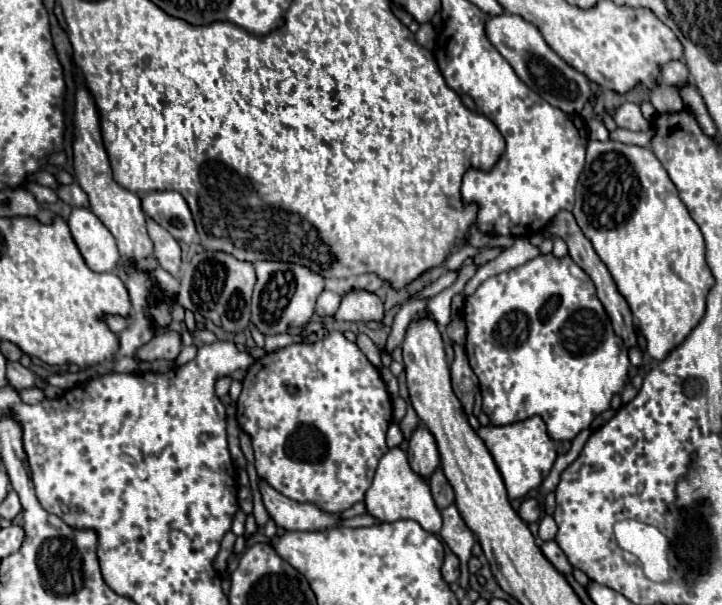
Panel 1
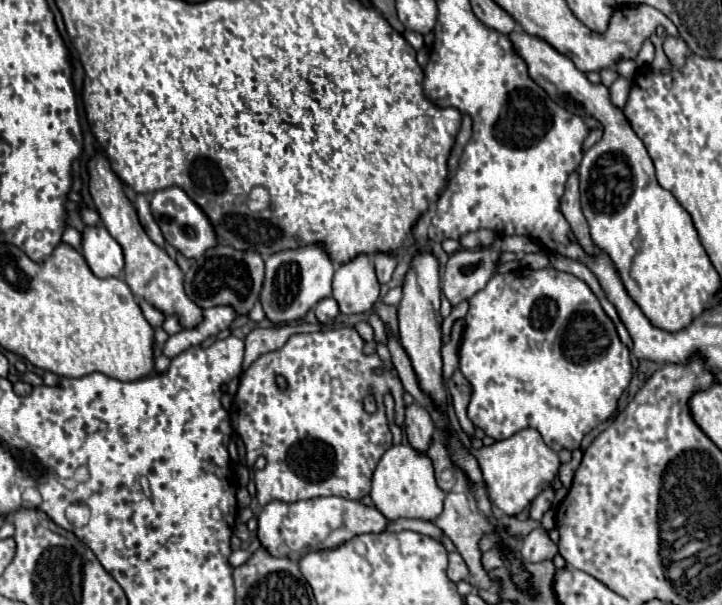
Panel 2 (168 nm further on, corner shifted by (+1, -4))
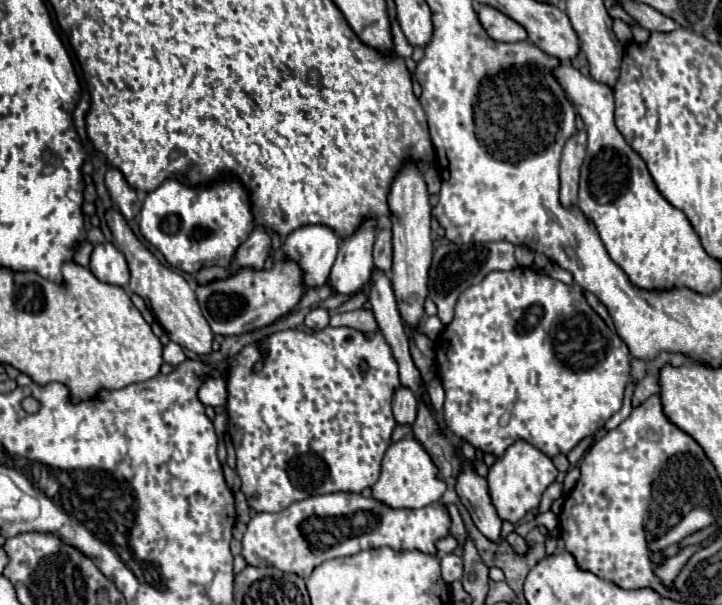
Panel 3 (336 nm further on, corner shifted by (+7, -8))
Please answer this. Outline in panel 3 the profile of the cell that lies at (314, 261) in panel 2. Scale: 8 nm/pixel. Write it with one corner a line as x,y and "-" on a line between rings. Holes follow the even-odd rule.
305,225
293,231
281,247
283,257
301,267
305,289
317,289
327,283
337,249
339,237
325,225

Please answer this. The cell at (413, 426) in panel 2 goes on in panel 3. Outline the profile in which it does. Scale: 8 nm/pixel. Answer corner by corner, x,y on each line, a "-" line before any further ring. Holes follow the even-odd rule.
399,387
393,395
393,417
399,425
413,425
417,417
417,397
405,387

